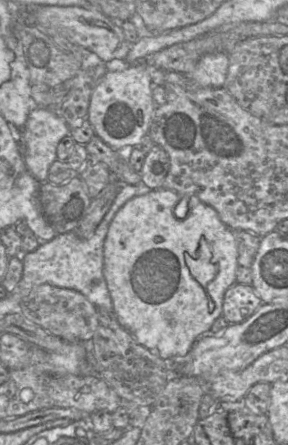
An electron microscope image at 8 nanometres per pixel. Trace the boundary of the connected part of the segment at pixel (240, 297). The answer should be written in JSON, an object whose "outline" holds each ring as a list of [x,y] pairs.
{"outline":[[[236,282],[224,294],[222,316],[229,324],[239,323],[249,318],[262,303],[251,284]]]}

